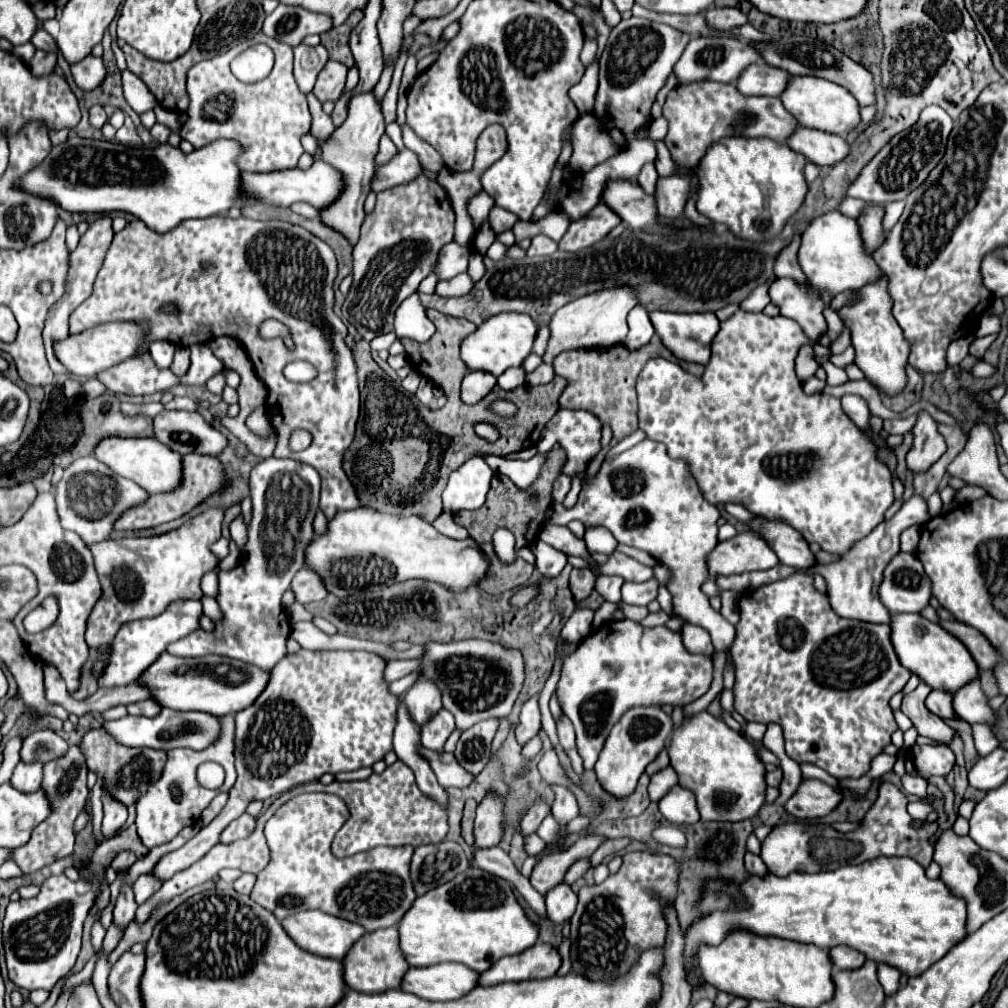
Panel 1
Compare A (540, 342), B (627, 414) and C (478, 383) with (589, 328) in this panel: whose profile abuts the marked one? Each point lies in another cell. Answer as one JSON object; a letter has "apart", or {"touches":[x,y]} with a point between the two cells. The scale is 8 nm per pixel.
{"A":{"touches":[547,340]},"B":{"touches":[585,348]},"C":"apart"}

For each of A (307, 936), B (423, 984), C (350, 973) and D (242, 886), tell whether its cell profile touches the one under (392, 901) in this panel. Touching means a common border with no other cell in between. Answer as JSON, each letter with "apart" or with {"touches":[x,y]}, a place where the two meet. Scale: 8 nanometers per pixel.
{"A":{"touches":[328,914]},"B":"apart","C":{"touches":[381,928]},"D":{"touches":[253,885]}}

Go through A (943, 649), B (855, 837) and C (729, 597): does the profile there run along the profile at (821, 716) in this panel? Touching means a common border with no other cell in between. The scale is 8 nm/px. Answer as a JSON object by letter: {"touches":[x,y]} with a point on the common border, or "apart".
{"A":{"touches":[895,651]},"B":"apart","C":{"touches":[738,610]}}

